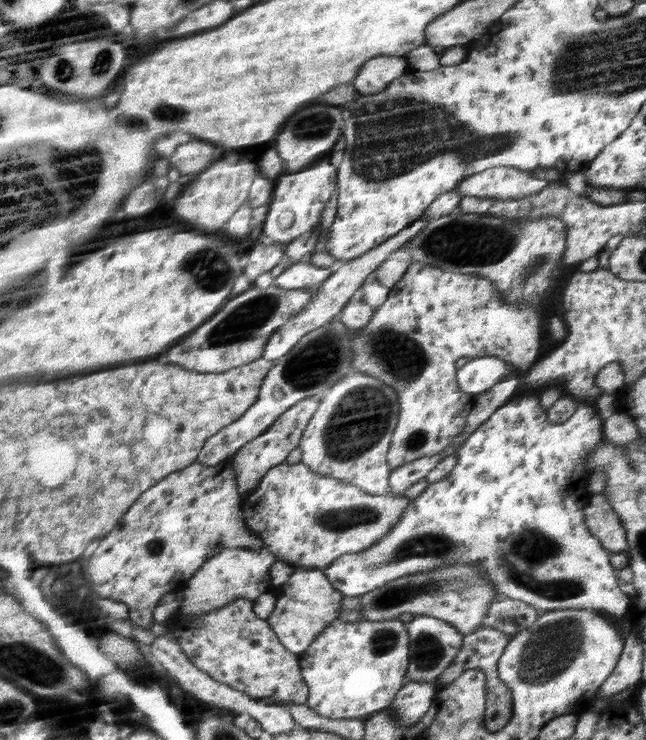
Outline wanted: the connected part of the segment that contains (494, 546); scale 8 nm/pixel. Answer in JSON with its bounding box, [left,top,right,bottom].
[327,392,628,620]

